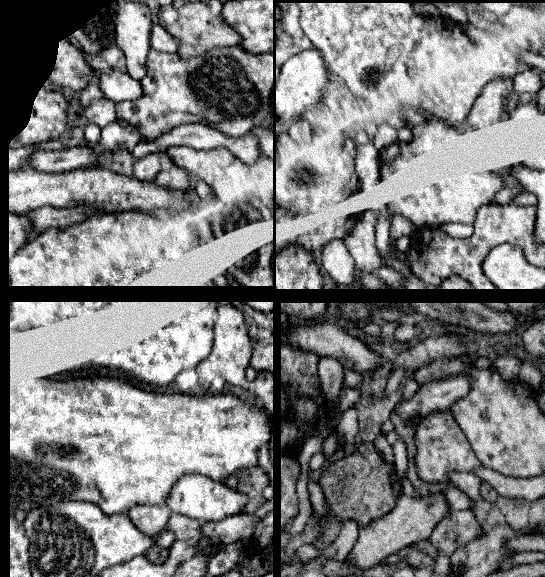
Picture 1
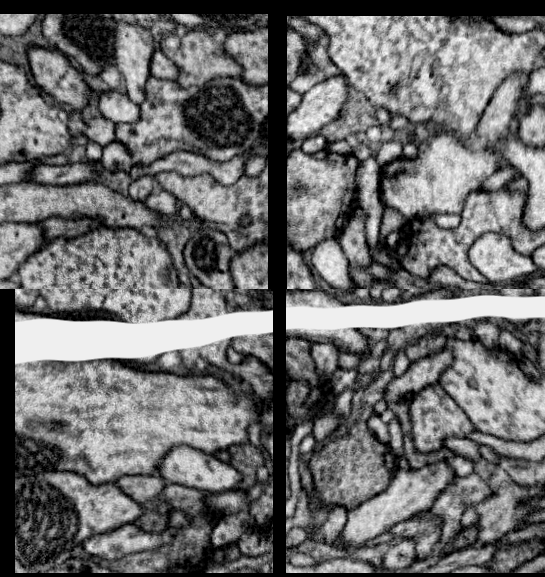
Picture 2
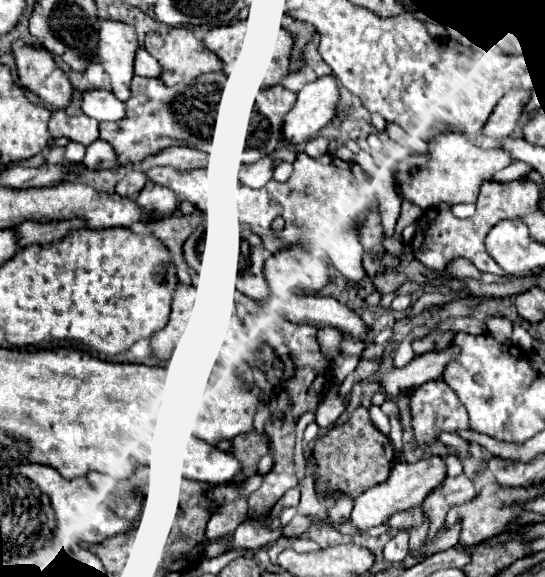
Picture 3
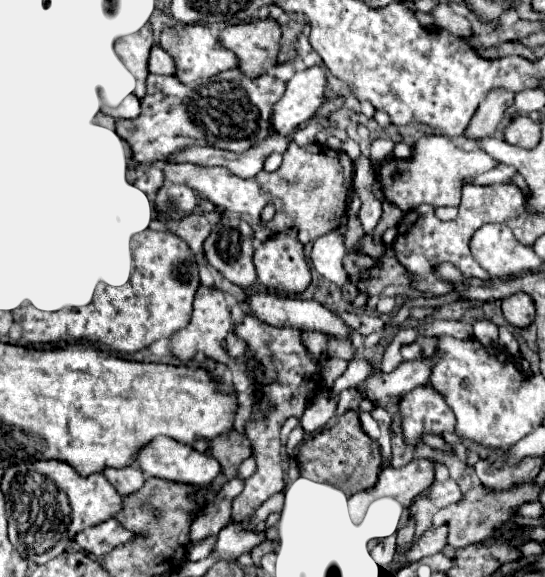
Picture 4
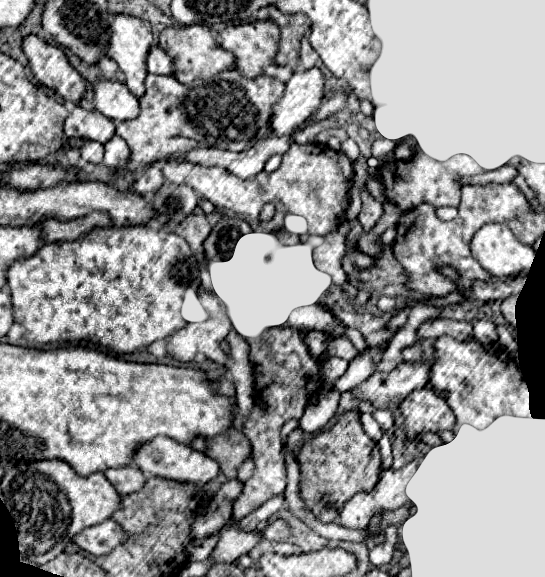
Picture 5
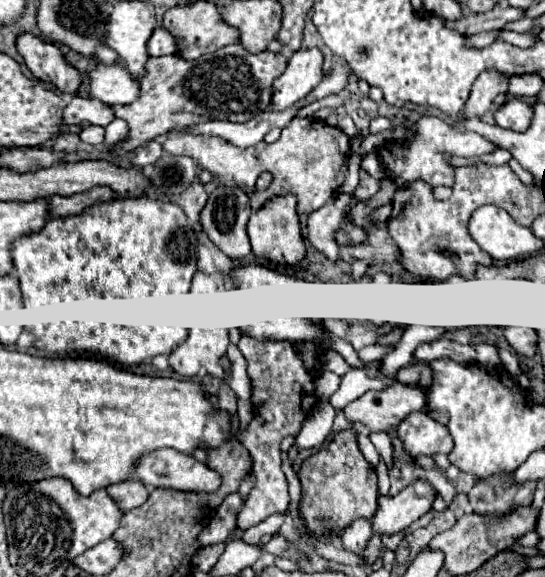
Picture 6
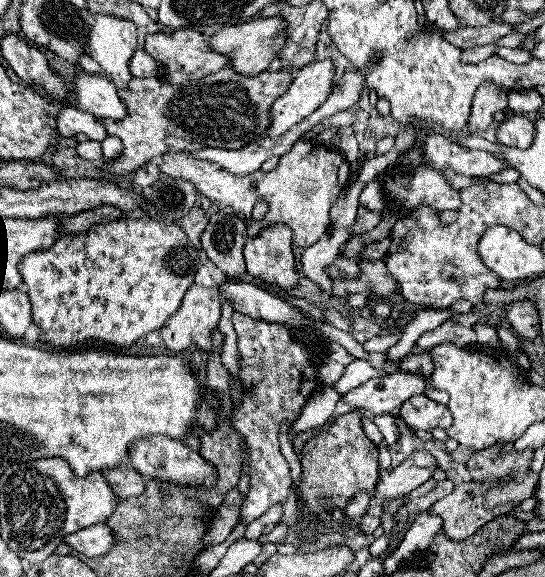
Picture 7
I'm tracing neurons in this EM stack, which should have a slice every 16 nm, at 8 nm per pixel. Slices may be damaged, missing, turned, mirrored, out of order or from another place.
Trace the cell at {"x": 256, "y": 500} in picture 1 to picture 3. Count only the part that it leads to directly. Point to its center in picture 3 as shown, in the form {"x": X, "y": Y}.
{"x": 249, "y": 449}

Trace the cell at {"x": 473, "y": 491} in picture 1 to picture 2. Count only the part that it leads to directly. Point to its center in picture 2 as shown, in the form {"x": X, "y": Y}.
{"x": 469, "y": 448}

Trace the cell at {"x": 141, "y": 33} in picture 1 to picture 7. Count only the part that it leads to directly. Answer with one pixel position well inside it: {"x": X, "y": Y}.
{"x": 113, "y": 40}

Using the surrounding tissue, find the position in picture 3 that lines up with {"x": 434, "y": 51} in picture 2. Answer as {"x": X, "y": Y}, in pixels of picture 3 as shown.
{"x": 423, "y": 72}

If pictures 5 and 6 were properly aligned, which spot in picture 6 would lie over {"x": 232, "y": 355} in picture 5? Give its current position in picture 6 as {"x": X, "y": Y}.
{"x": 231, "y": 369}

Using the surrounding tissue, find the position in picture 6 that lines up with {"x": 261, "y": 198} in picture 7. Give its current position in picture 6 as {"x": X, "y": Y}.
{"x": 265, "y": 168}

